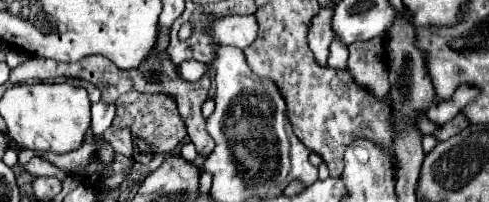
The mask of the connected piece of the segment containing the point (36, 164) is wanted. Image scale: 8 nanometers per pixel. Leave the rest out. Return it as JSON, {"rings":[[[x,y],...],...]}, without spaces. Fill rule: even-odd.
{"rings":[[[33,157],[28,163],[25,165],[21,165],[21,167],[30,173],[43,175],[43,176],[55,176],[60,181],[63,182],[67,177],[67,173],[53,167],[48,161],[43,160],[42,158]]]}

